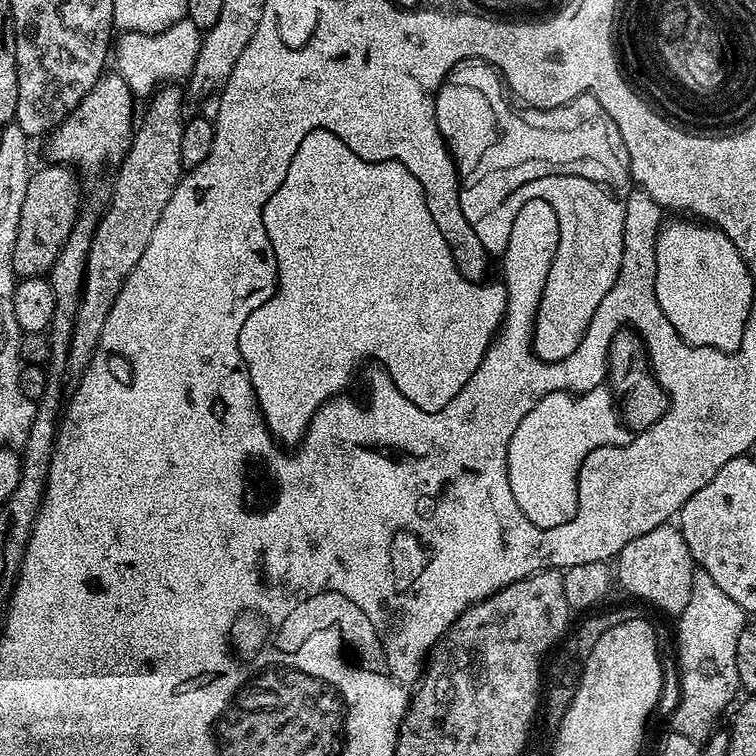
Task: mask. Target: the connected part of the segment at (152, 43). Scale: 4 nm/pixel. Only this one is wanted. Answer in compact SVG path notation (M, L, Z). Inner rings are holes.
M187 18L174 22L174 26L161 32L155 32L152 36L137 32L120 32L114 40L115 71L124 79L126 86L130 86L133 97L140 98L140 96L148 95L151 97L165 82L180 82L183 76L184 79L191 77L194 66L198 62L201 39L202 30L198 26L194 26L194 22Z

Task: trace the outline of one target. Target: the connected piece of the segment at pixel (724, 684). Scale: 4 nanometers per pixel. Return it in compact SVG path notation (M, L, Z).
M697 567L692 573L692 589L690 590L690 602L686 602L686 610L682 610L678 613L677 624L674 624L674 648L680 651L680 658L678 657L678 667L680 676L680 701L676 706L676 711L670 716L671 727L678 734L682 734L686 738L695 740L697 742L703 742L717 731L718 725L716 724L720 720L720 715L728 708L728 703L735 698L736 692L741 691L740 679L738 678L738 662L736 661L736 655L738 654L738 638L742 634L742 630L746 626L746 613L742 606L738 606L738 602L734 602L734 598L729 598L718 585L714 583L714 578L710 578L710 574L706 574L706 570L702 570Z

